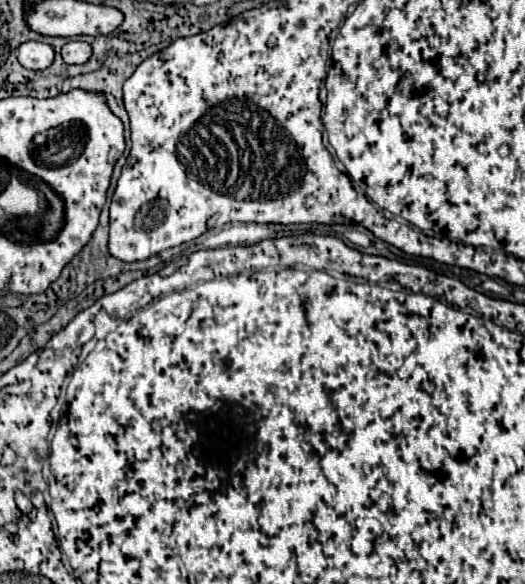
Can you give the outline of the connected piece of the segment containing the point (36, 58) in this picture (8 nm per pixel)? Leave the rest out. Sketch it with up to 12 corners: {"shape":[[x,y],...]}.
{"shape":[[23,42],[19,64],[45,70],[53,64],[53,48],[43,42]]}

